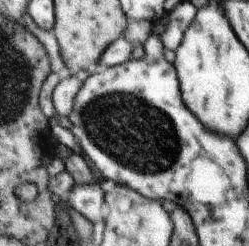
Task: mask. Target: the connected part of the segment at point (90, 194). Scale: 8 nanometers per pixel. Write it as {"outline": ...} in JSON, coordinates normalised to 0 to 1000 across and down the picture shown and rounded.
{"outline":[[[398,744],[313,756],[293,768],[269,817],[285,850],[317,862],[369,911],[414,898],[418,780]]]}

